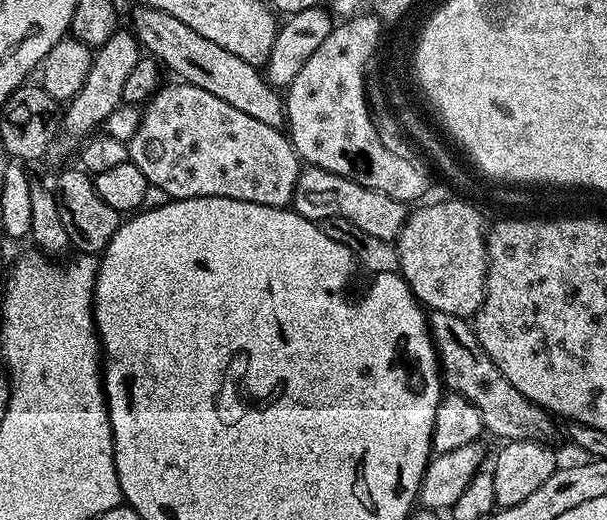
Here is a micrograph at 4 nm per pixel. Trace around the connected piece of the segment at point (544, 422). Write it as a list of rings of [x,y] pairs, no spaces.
[[[430,311],[429,329],[439,359],[441,381],[452,394],[465,396],[481,412],[483,429],[509,442],[550,443],[555,434],[556,419],[541,406],[535,406],[496,368],[475,335],[475,327],[466,318],[449,316],[449,312]]]

